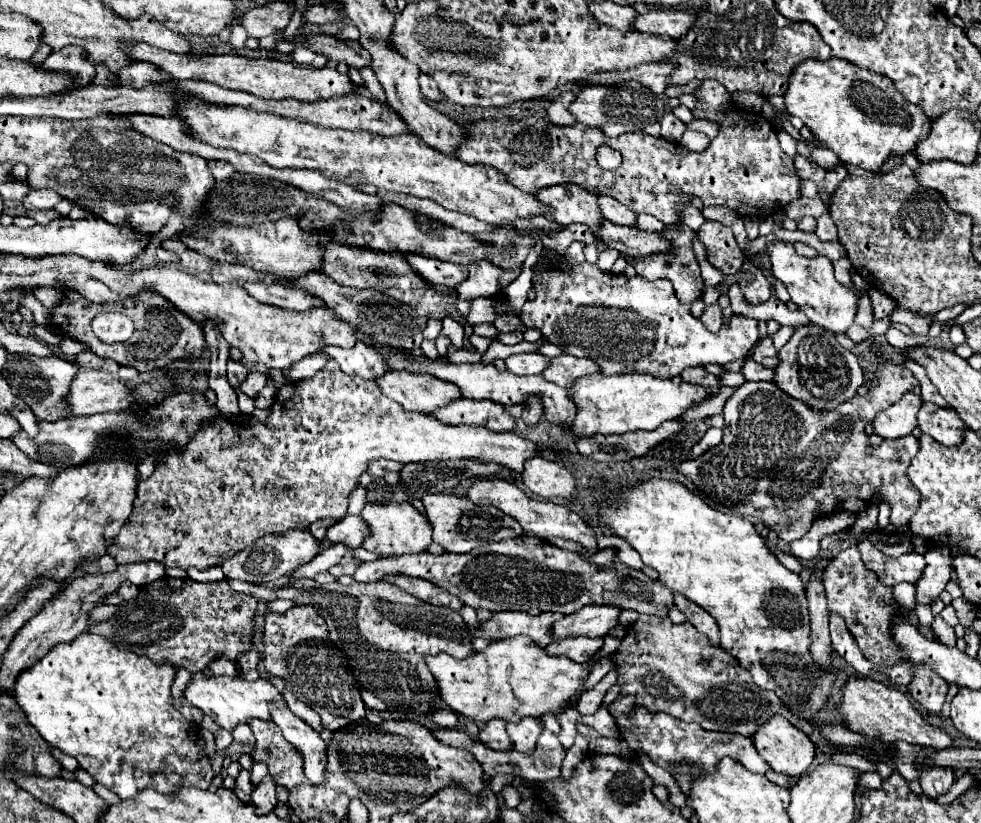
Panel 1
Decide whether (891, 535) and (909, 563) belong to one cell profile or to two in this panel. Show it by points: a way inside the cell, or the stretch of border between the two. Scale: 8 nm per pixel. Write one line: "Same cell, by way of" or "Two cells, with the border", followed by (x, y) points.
Two cells, with the border (869, 541), (869, 543), (873, 544), (873, 547), (876, 547), (886, 556), (898, 557), (913, 553)

